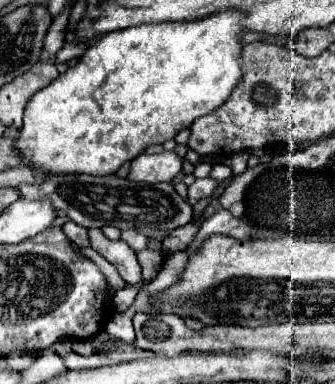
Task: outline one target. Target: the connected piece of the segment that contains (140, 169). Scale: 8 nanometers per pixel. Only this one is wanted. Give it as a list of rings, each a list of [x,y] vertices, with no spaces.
[[[174,152],[162,154],[140,154],[132,160],[128,180],[132,182],[170,182],[182,170],[182,158]]]

